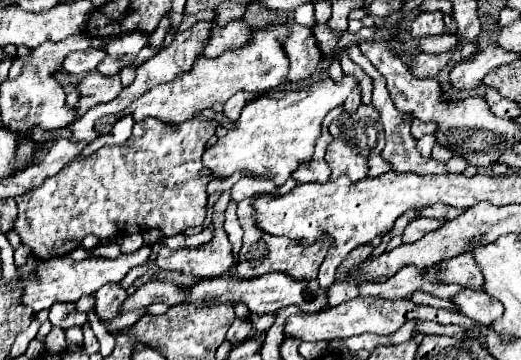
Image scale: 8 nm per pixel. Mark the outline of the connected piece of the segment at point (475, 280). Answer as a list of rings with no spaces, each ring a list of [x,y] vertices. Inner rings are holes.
[[[462,253],[454,259],[446,259],[440,263],[440,281],[444,283],[460,283],[474,291],[484,291],[482,271],[472,253]]]

